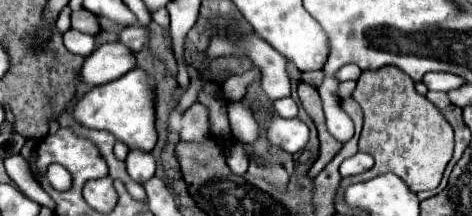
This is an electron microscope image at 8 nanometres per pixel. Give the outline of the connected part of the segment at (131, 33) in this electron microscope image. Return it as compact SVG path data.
M132 26L132 28L126 28L126 30L122 30L122 34L118 36L118 40L120 42L124 42L130 50L134 50L134 52L140 52L146 44L148 44L148 40L150 40L150 28L142 28L142 26Z

